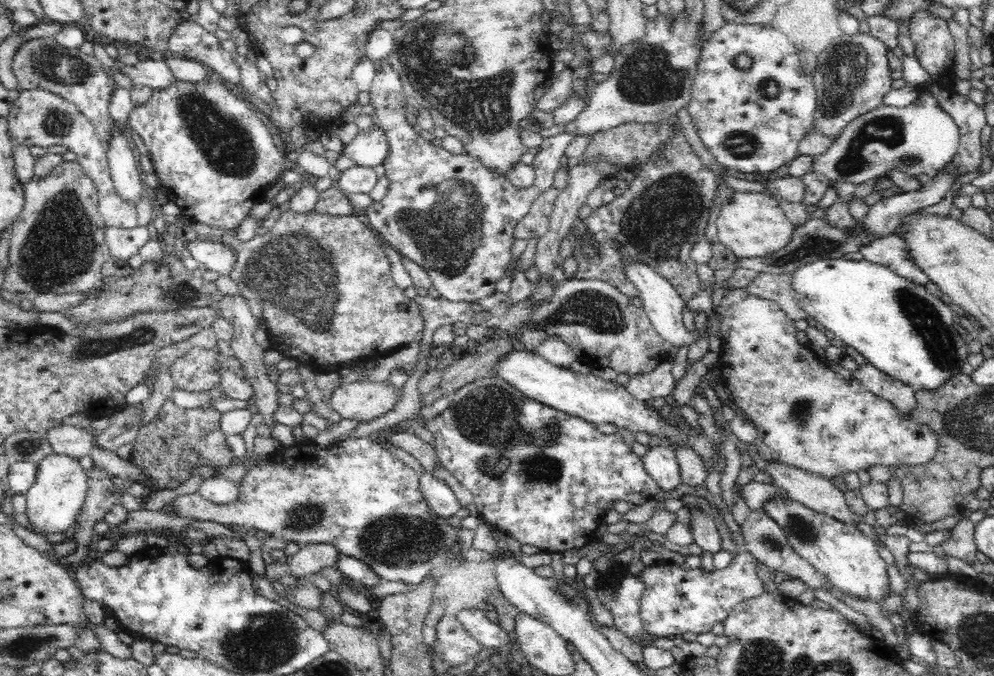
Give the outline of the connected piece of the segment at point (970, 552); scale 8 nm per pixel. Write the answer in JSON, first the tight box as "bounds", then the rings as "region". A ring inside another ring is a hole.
{"bounds":[941,518,977,565],"region":[[[960,518],[955,523],[950,524],[950,529],[949,537],[941,544],[944,552],[966,561],[969,565],[976,563],[977,547],[973,537],[974,522],[970,521],[969,518]]]}

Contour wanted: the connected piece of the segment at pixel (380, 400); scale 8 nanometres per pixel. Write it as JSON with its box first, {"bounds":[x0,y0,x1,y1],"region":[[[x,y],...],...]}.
{"bounds":[329,381,396,422],"region":[[[356,381],[353,383],[341,384],[330,397],[329,404],[341,418],[352,419],[362,422],[368,422],[386,414],[389,410],[394,408],[396,404],[396,388],[390,388],[384,381],[378,382],[362,382]]]}

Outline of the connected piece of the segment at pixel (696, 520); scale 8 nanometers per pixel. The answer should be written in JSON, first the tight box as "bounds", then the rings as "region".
{"bounds":[688,508,722,554],"region":[[[690,508],[691,523],[688,523],[688,529],[692,531],[694,542],[703,549],[704,552],[716,554],[722,549],[722,538],[718,533],[716,521],[699,508],[693,510]]]}

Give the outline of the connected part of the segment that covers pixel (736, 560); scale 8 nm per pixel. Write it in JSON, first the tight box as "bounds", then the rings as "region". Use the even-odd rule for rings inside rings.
{"bounds":[639,550,766,638],"region":[[[738,550],[733,557],[727,568],[712,572],[702,567],[692,570],[687,565],[678,564],[646,567],[639,575],[644,583],[639,617],[646,633],[658,638],[682,637],[687,632],[702,635],[711,632],[716,622],[724,622],[734,606],[766,594],[756,571],[758,560],[745,550]]]}

